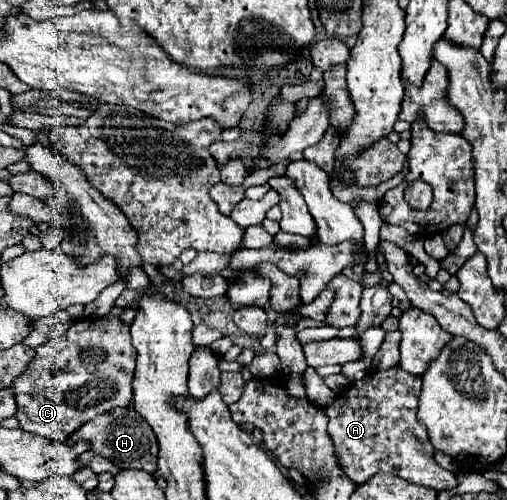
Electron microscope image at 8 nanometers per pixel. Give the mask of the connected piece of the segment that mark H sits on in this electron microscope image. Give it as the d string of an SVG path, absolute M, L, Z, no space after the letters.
M120 407L120 409L112 409L112 413L94 417L76 433L72 433L72 437L68 437L66 443L76 443L76 441L88 441L96 455L112 461L122 469L142 469L146 473L156 471L156 457L158 457L156 433L148 425L148 421L144 421L144 417L136 413L134 407Z

